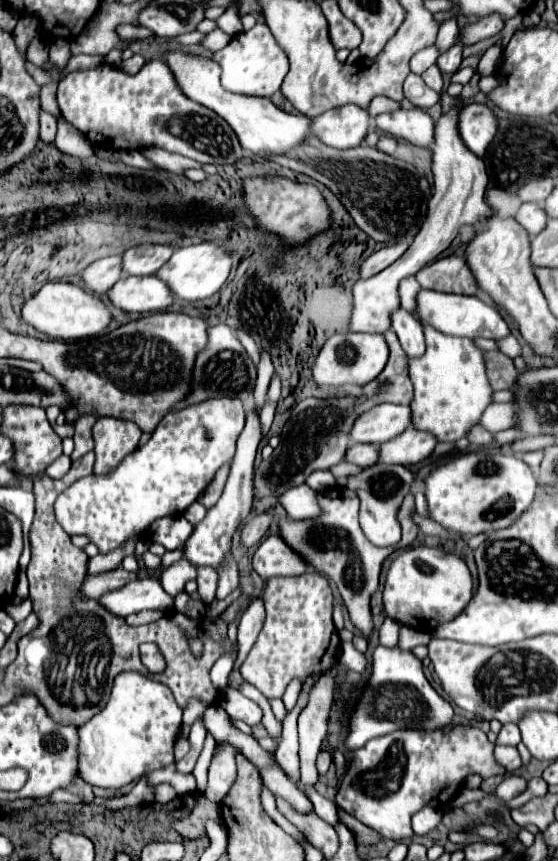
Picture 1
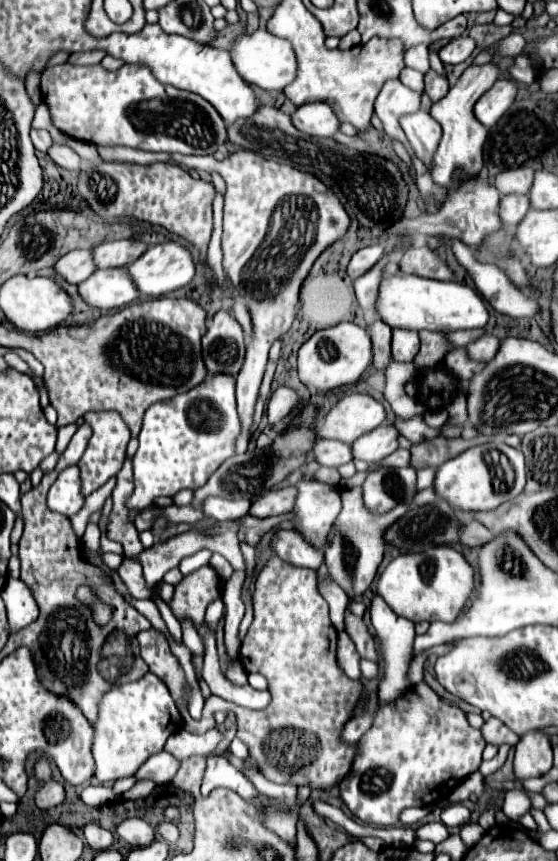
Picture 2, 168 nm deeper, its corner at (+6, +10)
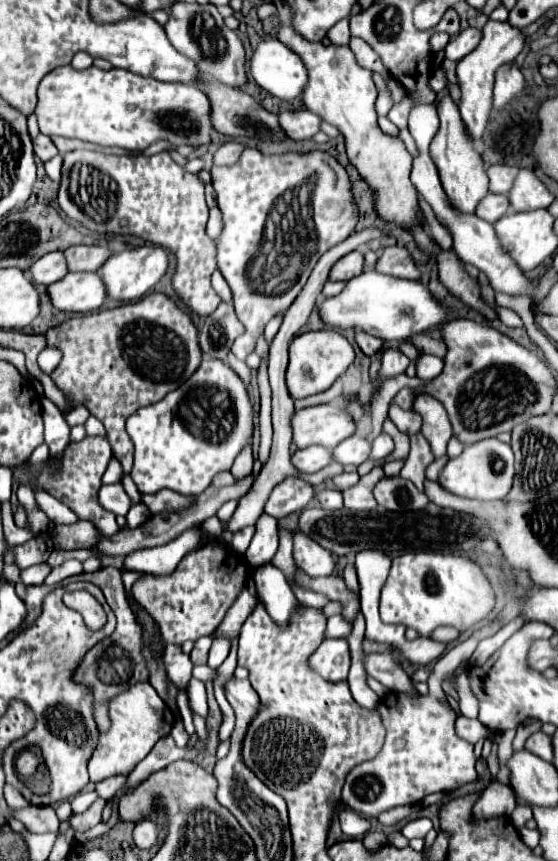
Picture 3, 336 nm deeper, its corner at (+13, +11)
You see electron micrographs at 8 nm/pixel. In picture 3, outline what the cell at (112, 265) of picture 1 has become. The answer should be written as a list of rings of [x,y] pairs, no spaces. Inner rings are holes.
[[[51,252],[45,254],[43,258],[39,258],[33,266],[31,266],[31,280],[35,284],[53,284],[57,280],[61,280],[67,274],[67,260],[63,252]]]

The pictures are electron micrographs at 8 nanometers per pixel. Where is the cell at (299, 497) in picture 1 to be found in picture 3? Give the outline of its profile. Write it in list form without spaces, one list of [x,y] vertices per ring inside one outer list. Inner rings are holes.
[[[325,488],[321,492],[317,492],[317,502],[321,508],[325,510],[339,510],[343,508],[343,498],[341,498],[341,492],[335,490],[335,488]]]

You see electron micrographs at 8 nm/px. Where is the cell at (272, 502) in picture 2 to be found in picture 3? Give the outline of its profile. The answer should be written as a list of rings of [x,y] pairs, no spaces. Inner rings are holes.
[[[285,478],[281,484],[277,484],[265,504],[265,512],[273,518],[283,518],[291,512],[303,510],[315,496],[315,490],[311,484],[307,484],[301,478]]]

